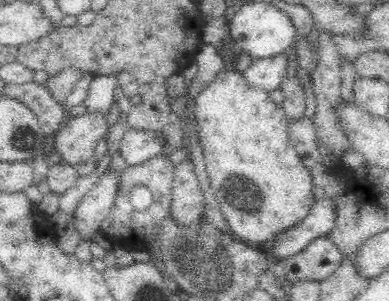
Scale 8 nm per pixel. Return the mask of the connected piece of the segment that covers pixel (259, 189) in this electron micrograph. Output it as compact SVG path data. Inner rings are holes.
M222 68L196 92L191 113L198 127L207 178L216 194L216 207L230 225L229 232L233 237L252 247L259 247L269 243L284 228L292 227L306 217L314 203L311 173L294 151L286 128L288 119L281 104L272 101L269 91L250 86L242 72Z

